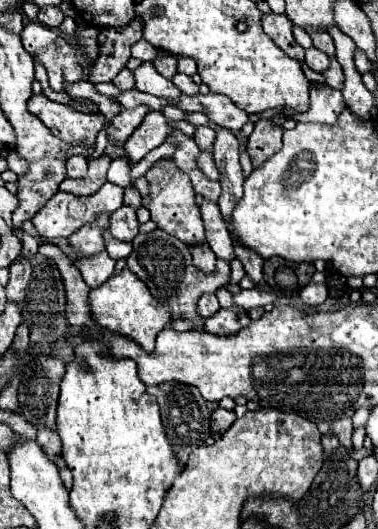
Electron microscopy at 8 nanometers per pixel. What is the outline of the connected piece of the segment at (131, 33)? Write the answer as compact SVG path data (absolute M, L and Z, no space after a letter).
M137 20L129 24L129 28L103 28L103 32L105 44L101 44L101 54L87 76L91 84L111 82L131 58L131 46L141 40L141 24L137 24Z

